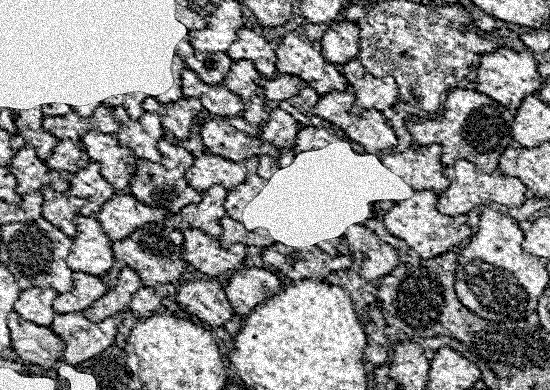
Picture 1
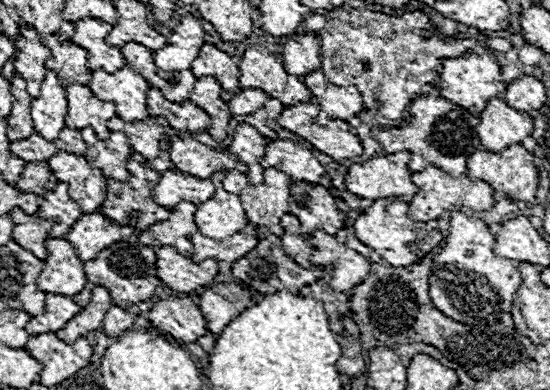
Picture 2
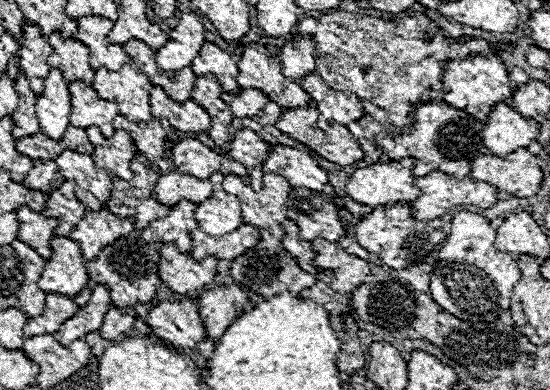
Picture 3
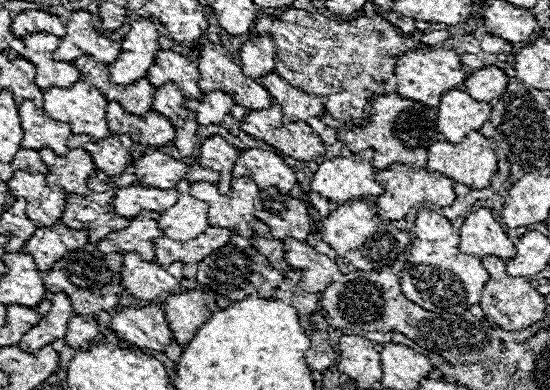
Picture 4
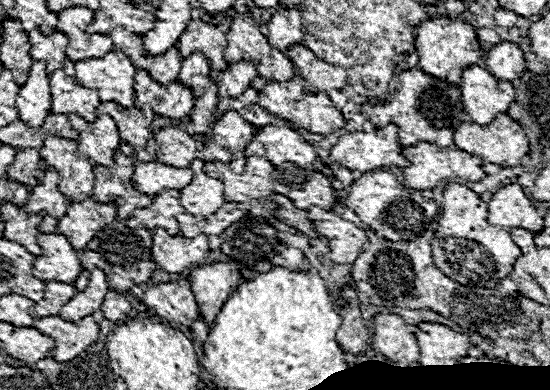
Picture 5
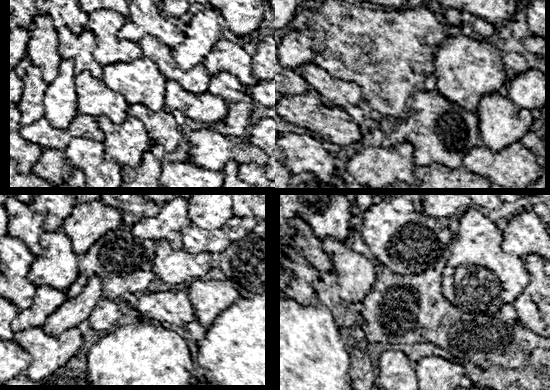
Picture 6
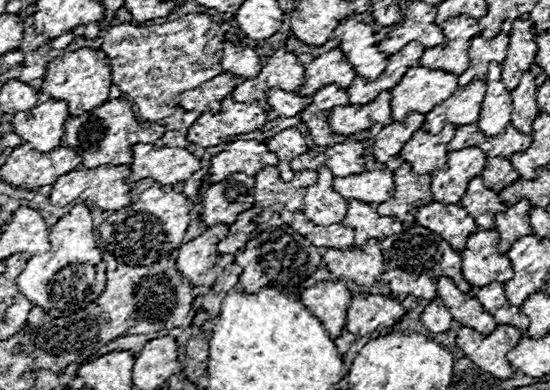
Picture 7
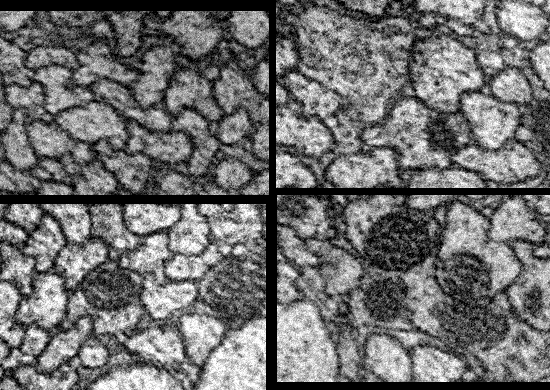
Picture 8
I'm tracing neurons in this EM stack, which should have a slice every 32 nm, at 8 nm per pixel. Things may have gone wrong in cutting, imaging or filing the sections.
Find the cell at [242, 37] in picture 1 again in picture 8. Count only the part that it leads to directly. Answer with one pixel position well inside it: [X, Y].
[189, 90]

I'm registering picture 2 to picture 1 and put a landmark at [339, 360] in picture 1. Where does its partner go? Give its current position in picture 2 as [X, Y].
[314, 371]

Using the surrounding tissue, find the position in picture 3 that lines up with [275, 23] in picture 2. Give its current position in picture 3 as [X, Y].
[271, 23]

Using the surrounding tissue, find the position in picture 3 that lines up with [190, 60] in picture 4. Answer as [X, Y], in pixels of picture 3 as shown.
[233, 58]

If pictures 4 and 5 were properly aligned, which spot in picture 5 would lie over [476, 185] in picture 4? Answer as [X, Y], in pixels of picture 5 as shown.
[506, 165]

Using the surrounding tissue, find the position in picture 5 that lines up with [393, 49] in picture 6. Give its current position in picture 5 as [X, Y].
[377, 29]

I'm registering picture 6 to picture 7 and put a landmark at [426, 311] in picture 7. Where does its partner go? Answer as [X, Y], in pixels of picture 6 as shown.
[114, 308]

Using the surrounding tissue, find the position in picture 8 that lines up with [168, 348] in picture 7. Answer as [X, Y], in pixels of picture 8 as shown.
[374, 346]

